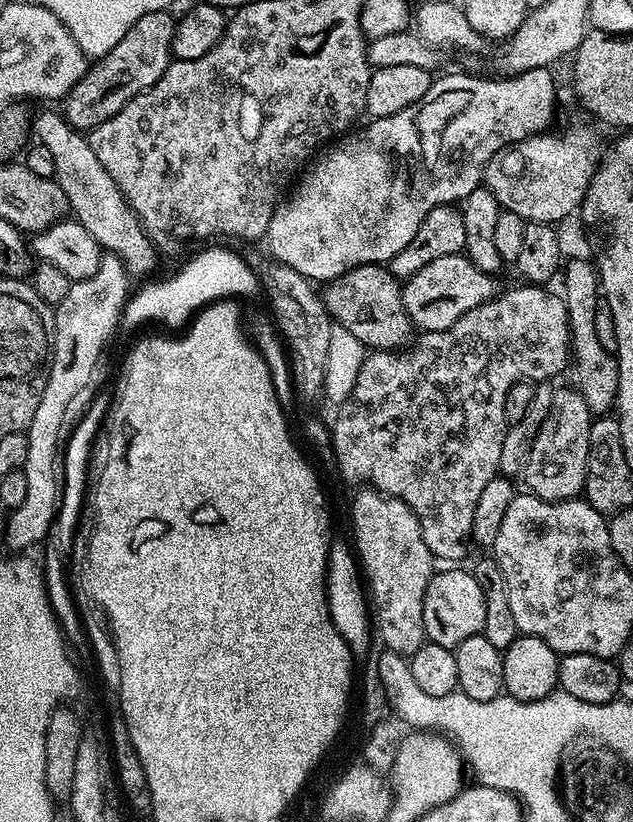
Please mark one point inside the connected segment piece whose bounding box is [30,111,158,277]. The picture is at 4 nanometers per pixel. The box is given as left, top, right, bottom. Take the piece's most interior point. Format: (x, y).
(94, 200)

